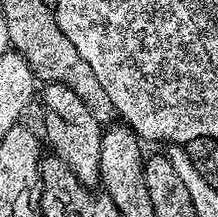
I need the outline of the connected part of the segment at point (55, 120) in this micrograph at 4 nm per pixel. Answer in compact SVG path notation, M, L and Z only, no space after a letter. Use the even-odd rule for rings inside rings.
M57 83L43 84L42 90L38 95L38 103L44 110L44 131L43 138L52 146L51 154L64 162L66 169L82 181L82 185L95 188L100 182L100 170L102 169L102 137L105 128L94 117L94 113L74 93L74 89L66 89L66 85ZM44 91L44 92L43 92ZM48 138L48 139L47 139Z

